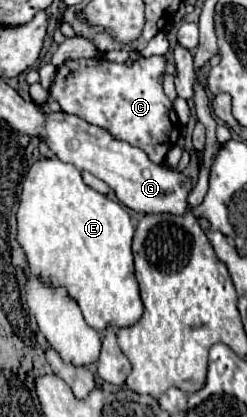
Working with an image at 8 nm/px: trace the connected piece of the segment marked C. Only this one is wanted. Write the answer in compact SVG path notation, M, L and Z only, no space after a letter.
M142 57L136 59L134 65L112 63L108 59L68 59L57 68L49 100L58 101L64 113L78 115L84 121L102 127L114 139L144 149L152 163L162 163L170 147L174 147L180 137L176 111L160 85L164 67L166 57Z

